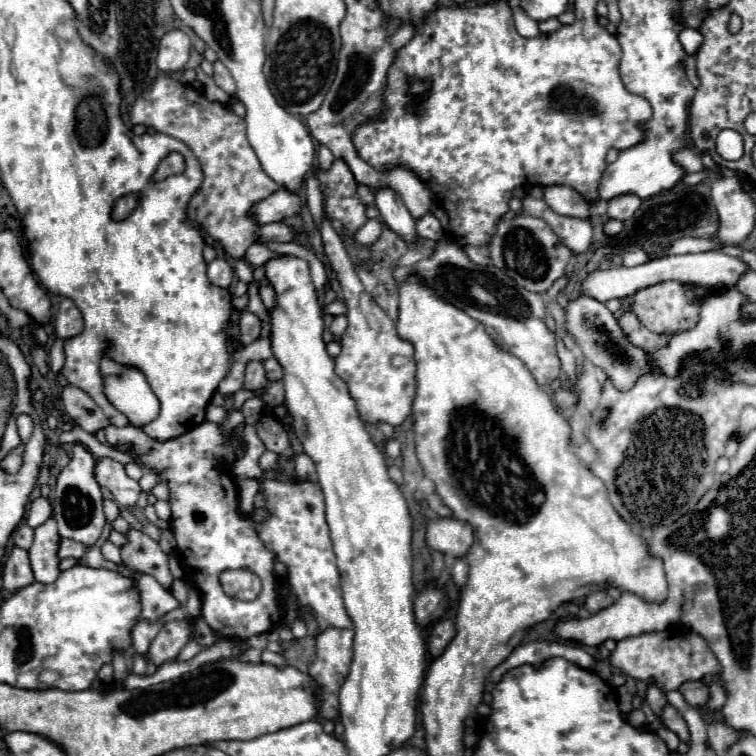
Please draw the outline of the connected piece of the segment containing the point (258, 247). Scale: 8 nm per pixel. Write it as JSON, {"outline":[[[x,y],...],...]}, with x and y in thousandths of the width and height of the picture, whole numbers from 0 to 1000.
{"outline":[[[337,320],[329,331],[327,331],[327,336],[324,336],[324,344],[329,347],[329,349],[335,349],[335,352],[348,352],[351,347],[356,347],[358,341],[372,341],[366,333],[358,333],[351,323],[343,323],[343,320]]]}

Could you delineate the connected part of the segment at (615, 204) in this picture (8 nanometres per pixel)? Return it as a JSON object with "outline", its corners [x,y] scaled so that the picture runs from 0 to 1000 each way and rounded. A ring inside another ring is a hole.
{"outline":[[[821,257],[806,265],[806,275],[803,275],[803,286],[806,288],[816,288],[816,291],[829,291],[840,283],[840,278],[845,275],[848,262],[840,257]]]}

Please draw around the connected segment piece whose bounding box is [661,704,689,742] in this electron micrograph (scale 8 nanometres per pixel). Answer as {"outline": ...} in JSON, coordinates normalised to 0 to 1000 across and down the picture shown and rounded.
{"outline":[[[882,931],[882,934],[877,937],[877,942],[874,942],[874,952],[877,952],[877,958],[880,958],[885,966],[890,966],[893,971],[898,971],[898,976],[901,976],[903,981],[911,981],[911,966],[909,966],[909,958],[906,958],[903,947],[901,947],[888,931]]]}

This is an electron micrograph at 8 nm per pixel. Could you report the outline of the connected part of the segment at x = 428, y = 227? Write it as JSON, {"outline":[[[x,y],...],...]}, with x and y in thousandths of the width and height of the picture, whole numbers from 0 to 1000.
{"outline":[[[562,283],[554,294],[552,294],[552,307],[560,315],[570,315],[570,317],[583,317],[589,312],[583,294],[578,291],[575,283]]]}

